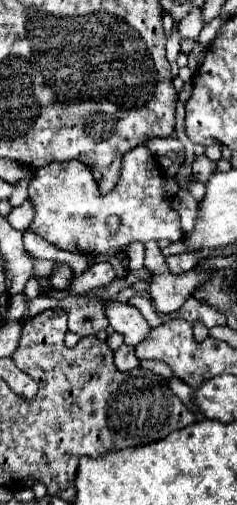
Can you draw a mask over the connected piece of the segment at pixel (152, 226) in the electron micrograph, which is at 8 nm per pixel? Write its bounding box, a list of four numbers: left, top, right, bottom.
[27,145,185,255]

